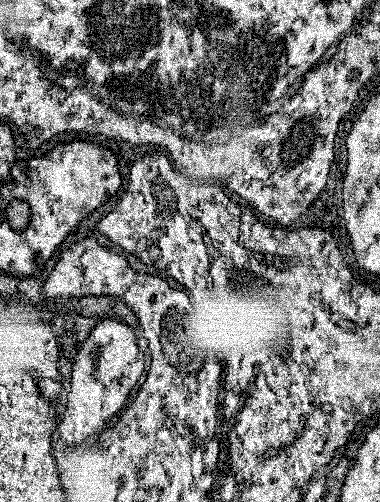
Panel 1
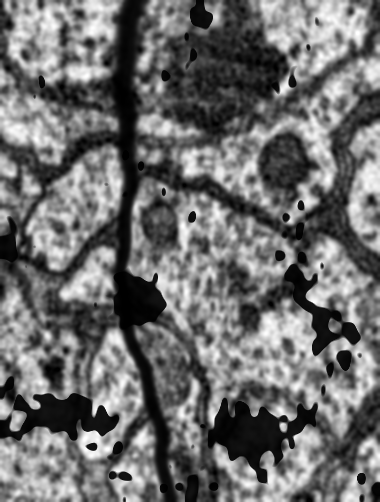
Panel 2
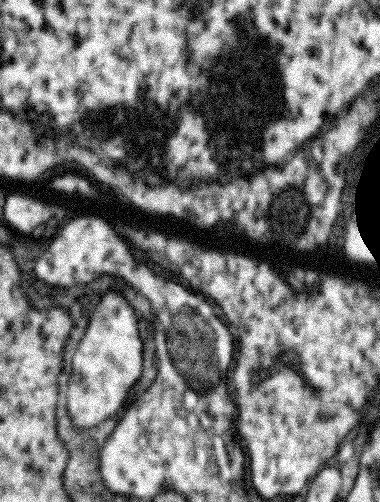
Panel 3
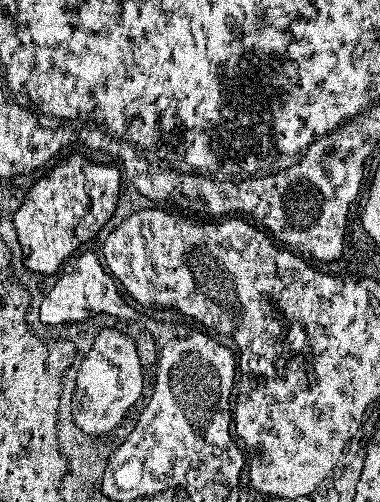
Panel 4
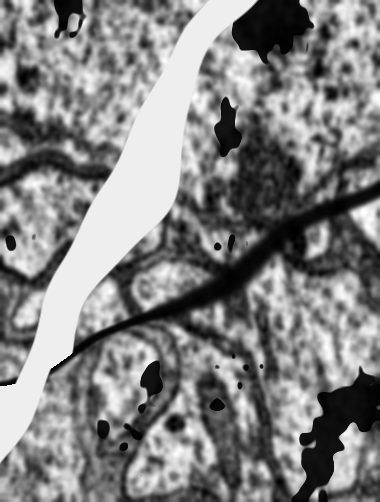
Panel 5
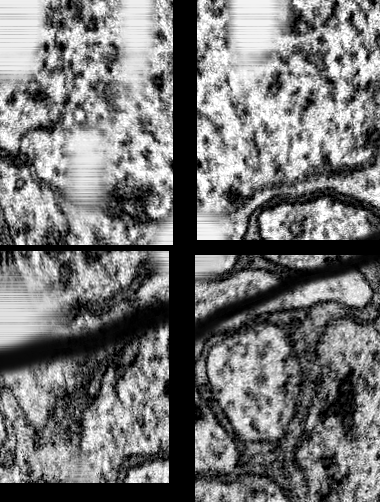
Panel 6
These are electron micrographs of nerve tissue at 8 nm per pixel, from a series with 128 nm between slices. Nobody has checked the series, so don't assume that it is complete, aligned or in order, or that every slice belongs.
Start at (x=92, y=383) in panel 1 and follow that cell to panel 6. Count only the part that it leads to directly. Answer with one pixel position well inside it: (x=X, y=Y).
(x=249, y=377)

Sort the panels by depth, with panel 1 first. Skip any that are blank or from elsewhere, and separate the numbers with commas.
1, 2, 3, 4, 5, 6

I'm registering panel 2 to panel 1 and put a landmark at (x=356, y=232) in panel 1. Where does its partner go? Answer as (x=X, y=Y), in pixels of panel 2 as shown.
(x=357, y=223)

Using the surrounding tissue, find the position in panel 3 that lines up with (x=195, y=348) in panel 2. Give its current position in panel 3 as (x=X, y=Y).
(x=225, y=311)

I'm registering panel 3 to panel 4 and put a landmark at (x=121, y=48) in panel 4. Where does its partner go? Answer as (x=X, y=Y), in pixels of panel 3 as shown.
(x=100, y=73)

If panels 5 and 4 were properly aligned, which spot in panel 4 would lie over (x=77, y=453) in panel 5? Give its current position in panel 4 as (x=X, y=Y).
(x=60, y=452)

